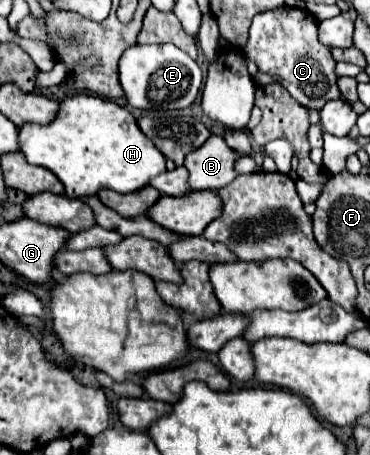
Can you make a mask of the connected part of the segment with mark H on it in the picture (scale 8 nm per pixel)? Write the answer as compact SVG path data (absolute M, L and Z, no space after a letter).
M87 93L61 99L57 117L47 125L21 125L19 151L31 165L41 165L55 173L65 185L65 195L77 199L95 195L99 189L131 193L165 171L165 157L141 133L135 117L115 101Z

